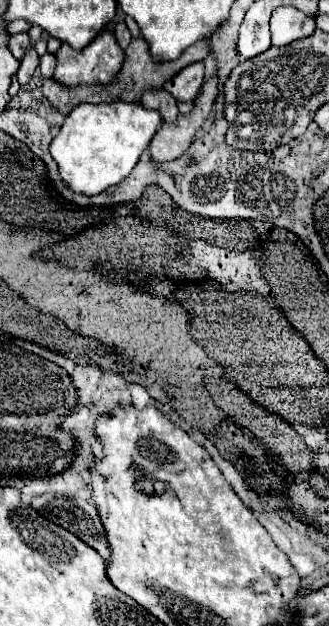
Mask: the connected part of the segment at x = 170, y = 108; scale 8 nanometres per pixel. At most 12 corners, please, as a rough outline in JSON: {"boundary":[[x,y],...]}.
{"boundary":[[148,89],[140,103],[156,109],[164,123],[178,117],[176,99],[164,89]]}

